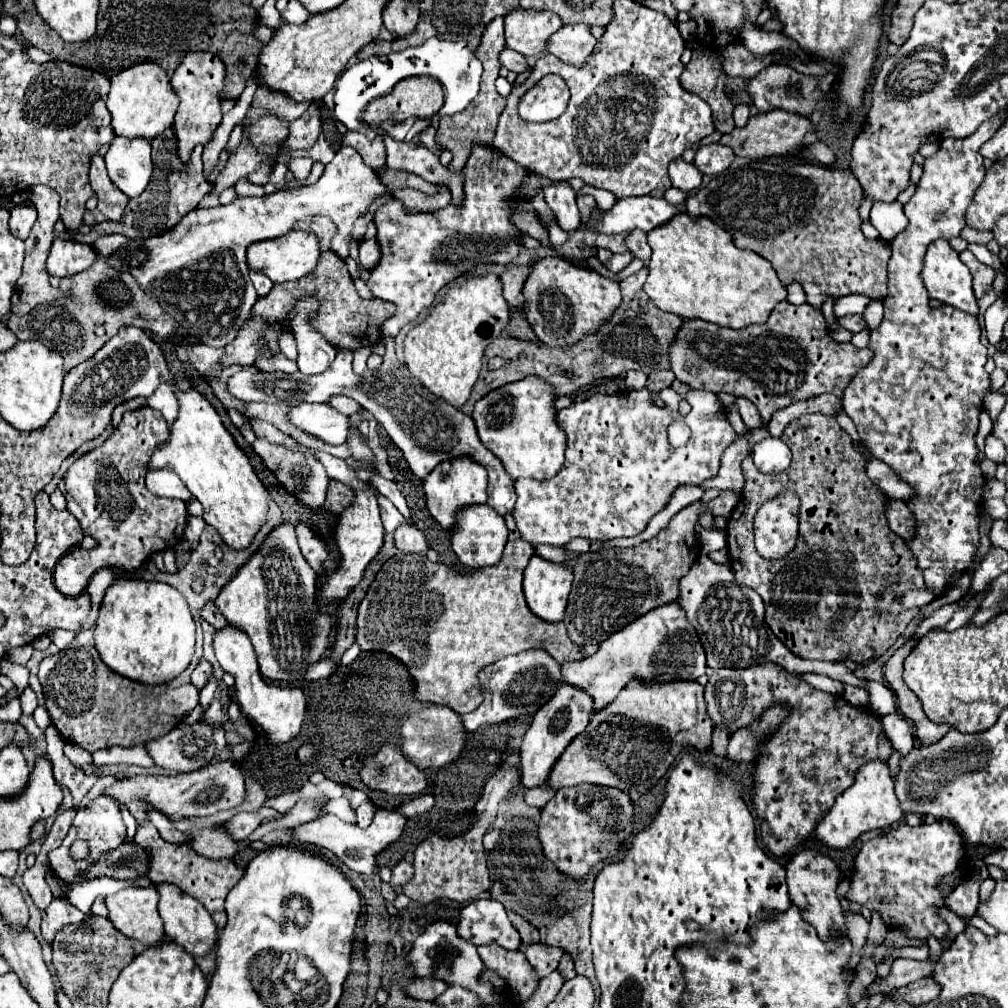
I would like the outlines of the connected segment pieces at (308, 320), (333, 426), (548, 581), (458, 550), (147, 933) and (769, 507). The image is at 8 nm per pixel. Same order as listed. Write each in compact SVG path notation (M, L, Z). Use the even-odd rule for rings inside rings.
M304 297L288 315L288 325L298 345L298 369L308 375L326 371L336 357L332 345L326 343L324 335L312 325L312 317L318 315L318 309L320 301L316 297Z
M300 403L290 415L290 423L316 435L330 445L342 445L348 439L348 415L320 403Z
M534 555L524 571L522 581L528 609L538 619L546 619L548 623L564 621L564 609L568 603L568 593L572 589L572 577L572 569L544 561Z
M472 505L458 513L458 529L452 533L452 549L458 555L460 563L472 569L492 567L502 559L504 545L508 541L508 529L504 517L496 515L488 505Z
M126 887L106 897L106 907L110 911L108 919L126 937L154 947L164 939L162 919L156 909L158 899L156 887Z
M786 489L758 509L754 519L754 543L762 559L778 561L794 551L798 539L798 507L798 495Z

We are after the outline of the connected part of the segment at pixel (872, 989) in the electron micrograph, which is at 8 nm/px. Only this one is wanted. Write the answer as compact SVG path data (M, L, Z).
M896 959L892 963L888 977L876 977L876 981L864 991L864 995L872 997L876 993L888 993L896 991L912 981L918 981L926 975L932 975L934 963L930 961L912 961L912 959Z

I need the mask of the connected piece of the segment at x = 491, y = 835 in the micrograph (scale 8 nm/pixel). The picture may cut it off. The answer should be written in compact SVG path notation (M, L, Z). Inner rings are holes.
M490 829L483 837L483 846L486 853L494 850L499 845L500 832L498 829Z

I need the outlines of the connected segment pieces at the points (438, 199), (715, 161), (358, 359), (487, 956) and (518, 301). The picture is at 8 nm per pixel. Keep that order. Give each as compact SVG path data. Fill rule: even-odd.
M440 185L440 193L428 197L420 191L414 191L414 189L400 189L396 193L392 193L396 199L400 199L404 203L404 207L408 207L410 211L434 211L434 209L440 209L440 207L446 207L448 201L450 201L450 193L448 193L448 187L446 185Z
M714 143L714 145L702 145L696 151L694 165L702 175L720 175L732 165L732 161L734 161L734 151L730 147Z
M364 347L360 351L354 351L354 371L356 373L364 373L366 371L366 359L370 355L370 347Z
M488 945L488 947L478 947L478 953L490 971L496 971L500 977L508 979L510 987L518 991L522 1001L526 1001L538 987L538 979L534 979L534 973L528 967L530 963L526 963L522 951L514 953L514 951L504 951L502 947L496 945Z
M524 265L524 267L510 267L500 275L500 281L504 285L506 303L520 313L524 313L524 305L526 305L526 299L522 295L522 287L528 279L528 273L530 273L530 265Z

